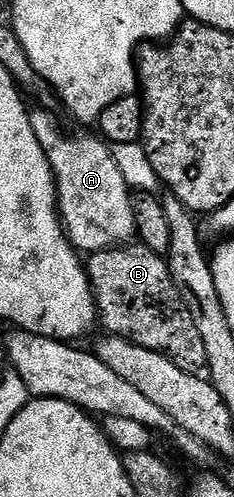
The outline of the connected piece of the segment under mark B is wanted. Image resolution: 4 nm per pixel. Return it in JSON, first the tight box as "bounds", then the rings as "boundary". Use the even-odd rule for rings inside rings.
{"bounds":[86,243,207,374],"boundary":[[[142,243],[117,245],[86,258],[87,278],[95,295],[98,320],[113,337],[124,337],[137,347],[165,355],[181,371],[202,374],[207,368],[205,346],[169,275],[166,260]]]}

